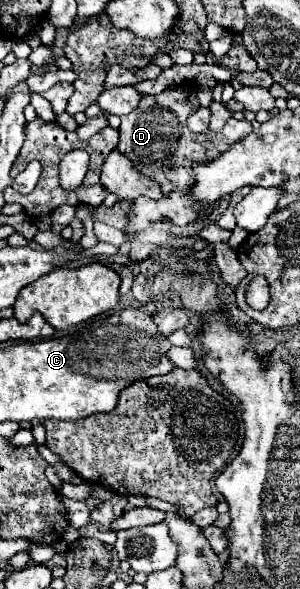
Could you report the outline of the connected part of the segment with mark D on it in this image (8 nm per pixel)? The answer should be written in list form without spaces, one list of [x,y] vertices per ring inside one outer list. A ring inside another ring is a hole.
[[[182,84],[182,86],[170,86],[158,96],[144,94],[142,104],[138,104],[136,112],[130,112],[122,118],[120,124],[120,142],[118,152],[126,156],[136,168],[142,170],[144,176],[150,176],[156,180],[162,188],[162,192],[168,196],[168,192],[174,190],[188,190],[194,186],[194,162],[212,162],[222,152],[226,152],[232,144],[246,138],[252,132],[252,124],[246,120],[230,118],[230,132],[206,132],[196,134],[188,130],[188,116],[192,116],[200,108],[198,96],[196,96],[196,84]]]

